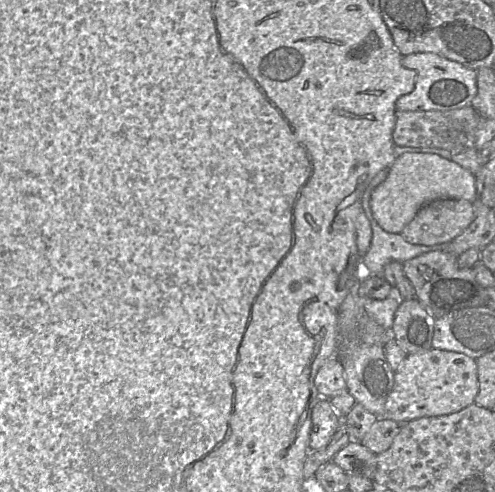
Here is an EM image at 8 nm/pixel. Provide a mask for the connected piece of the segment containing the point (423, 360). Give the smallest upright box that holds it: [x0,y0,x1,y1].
[384,348,479,424]

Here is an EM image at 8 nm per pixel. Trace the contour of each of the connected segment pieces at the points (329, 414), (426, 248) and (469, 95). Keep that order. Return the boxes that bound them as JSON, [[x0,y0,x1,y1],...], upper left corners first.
[[309,397,341,451],[362,172,447,275],[397,52,477,111]]

